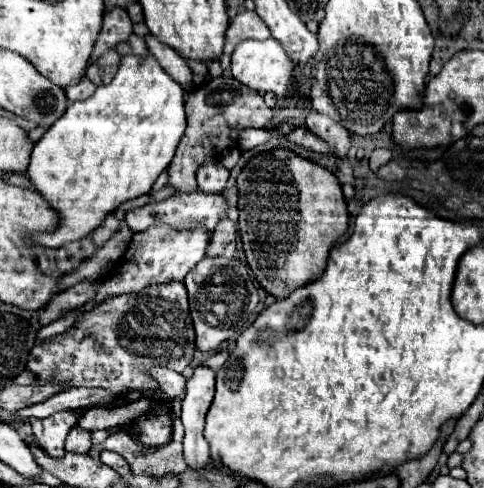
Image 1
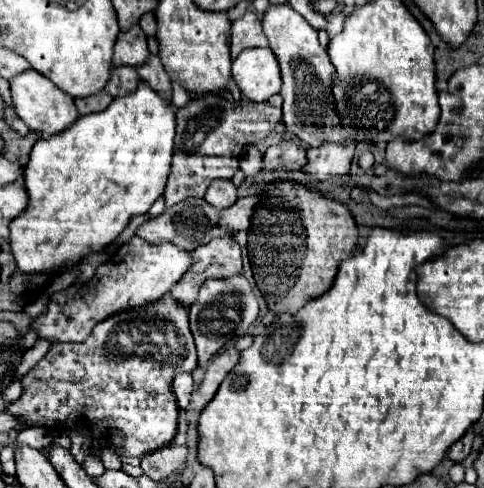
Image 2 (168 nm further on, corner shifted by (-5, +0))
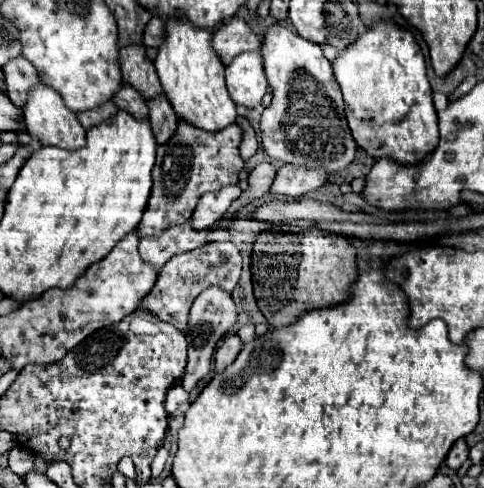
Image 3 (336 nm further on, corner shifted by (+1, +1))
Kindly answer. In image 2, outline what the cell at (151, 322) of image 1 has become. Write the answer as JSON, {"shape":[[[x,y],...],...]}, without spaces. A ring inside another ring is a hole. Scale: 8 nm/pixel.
{"shape":[[[167,292],[157,302],[141,308],[125,310],[103,322],[99,322],[89,338],[81,344],[53,344],[49,352],[21,378],[23,394],[19,400],[7,406],[5,412],[19,418],[21,426],[53,428],[61,424],[71,438],[69,452],[83,464],[87,456],[101,460],[101,450],[109,448],[119,456],[145,458],[147,454],[167,446],[177,432],[179,408],[173,394],[173,378],[179,372],[193,372],[197,368],[195,342],[189,332],[187,310],[175,304]],[[113,434],[121,434],[121,448],[111,442]]]}

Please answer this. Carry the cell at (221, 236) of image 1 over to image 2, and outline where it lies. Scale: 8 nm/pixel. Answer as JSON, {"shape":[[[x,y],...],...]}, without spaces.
{"shape":[[[233,236],[213,238],[209,244],[195,248],[191,256],[191,270],[187,270],[187,274],[183,274],[183,278],[169,290],[175,302],[183,308],[195,304],[199,286],[207,278],[231,278],[243,270],[241,248]]]}

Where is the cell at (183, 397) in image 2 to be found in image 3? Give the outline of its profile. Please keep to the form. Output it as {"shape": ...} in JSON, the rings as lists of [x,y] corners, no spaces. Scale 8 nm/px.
{"shape":[[[175,383],[169,391],[167,391],[167,401],[165,401],[165,409],[167,413],[173,413],[181,403],[185,403],[189,399],[189,393],[185,393],[181,383]]]}

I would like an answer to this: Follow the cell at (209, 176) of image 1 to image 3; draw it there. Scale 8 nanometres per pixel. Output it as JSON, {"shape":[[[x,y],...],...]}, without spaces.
{"shape":[[[225,185],[215,193],[205,193],[205,197],[201,197],[201,201],[197,203],[197,209],[193,211],[193,225],[197,225],[197,229],[203,229],[219,223],[239,195],[241,189],[237,185]]]}

